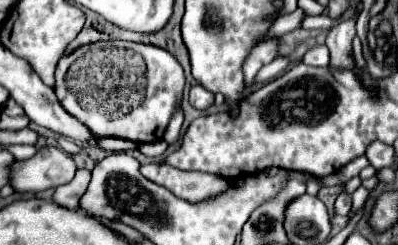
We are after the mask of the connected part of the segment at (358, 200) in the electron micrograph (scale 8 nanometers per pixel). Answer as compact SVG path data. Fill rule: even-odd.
M360 186L351 194L353 207L351 212L349 213L350 218L352 218L355 215L356 211L363 206L368 197L368 194L369 191L363 186Z

